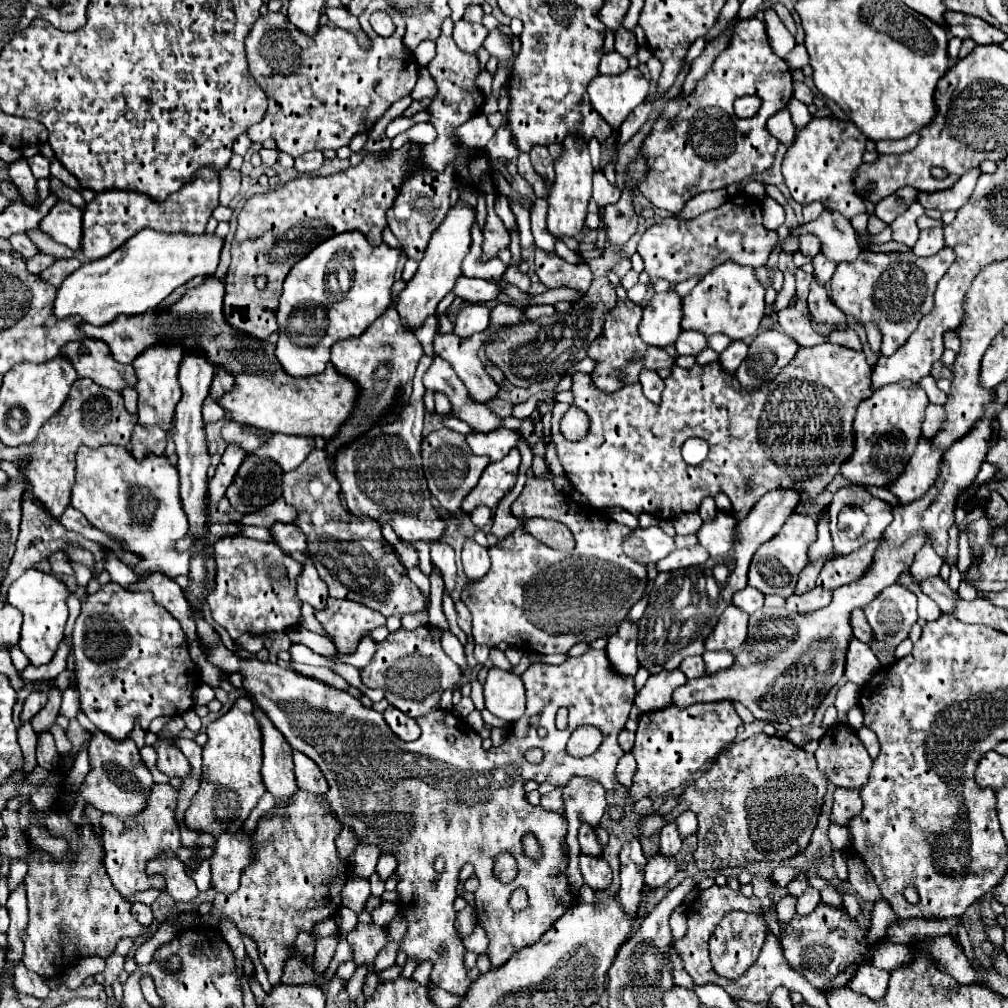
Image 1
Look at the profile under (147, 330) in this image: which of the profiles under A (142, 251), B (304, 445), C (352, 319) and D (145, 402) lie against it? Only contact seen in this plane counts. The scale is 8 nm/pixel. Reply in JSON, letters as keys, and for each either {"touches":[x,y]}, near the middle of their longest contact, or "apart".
{"A":{"touches":[119,315]},"B":{"touches":[294,434]},"C":{"touches":[290,374]},"D":{"touches":[160,345]}}

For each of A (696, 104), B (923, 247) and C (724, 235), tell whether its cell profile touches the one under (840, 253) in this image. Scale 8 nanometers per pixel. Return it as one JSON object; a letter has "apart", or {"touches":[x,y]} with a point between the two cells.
{"A":"apart","B":"apart","C":"apart"}

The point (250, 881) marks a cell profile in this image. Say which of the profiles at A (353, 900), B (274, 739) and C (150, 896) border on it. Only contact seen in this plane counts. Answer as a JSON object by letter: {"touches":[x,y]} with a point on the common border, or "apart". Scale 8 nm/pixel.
{"A":{"touches":[342,890]},"B":{"touches":[288,800]},"C":"apart"}

